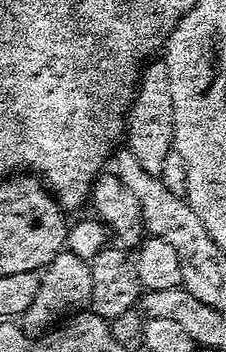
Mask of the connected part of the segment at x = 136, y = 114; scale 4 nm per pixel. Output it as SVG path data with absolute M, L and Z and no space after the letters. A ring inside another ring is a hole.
M150 61L142 68L136 94L124 120L124 143L136 157L136 161L152 174L161 176L164 157L172 149L174 141L174 110L172 109L172 85L165 62Z

